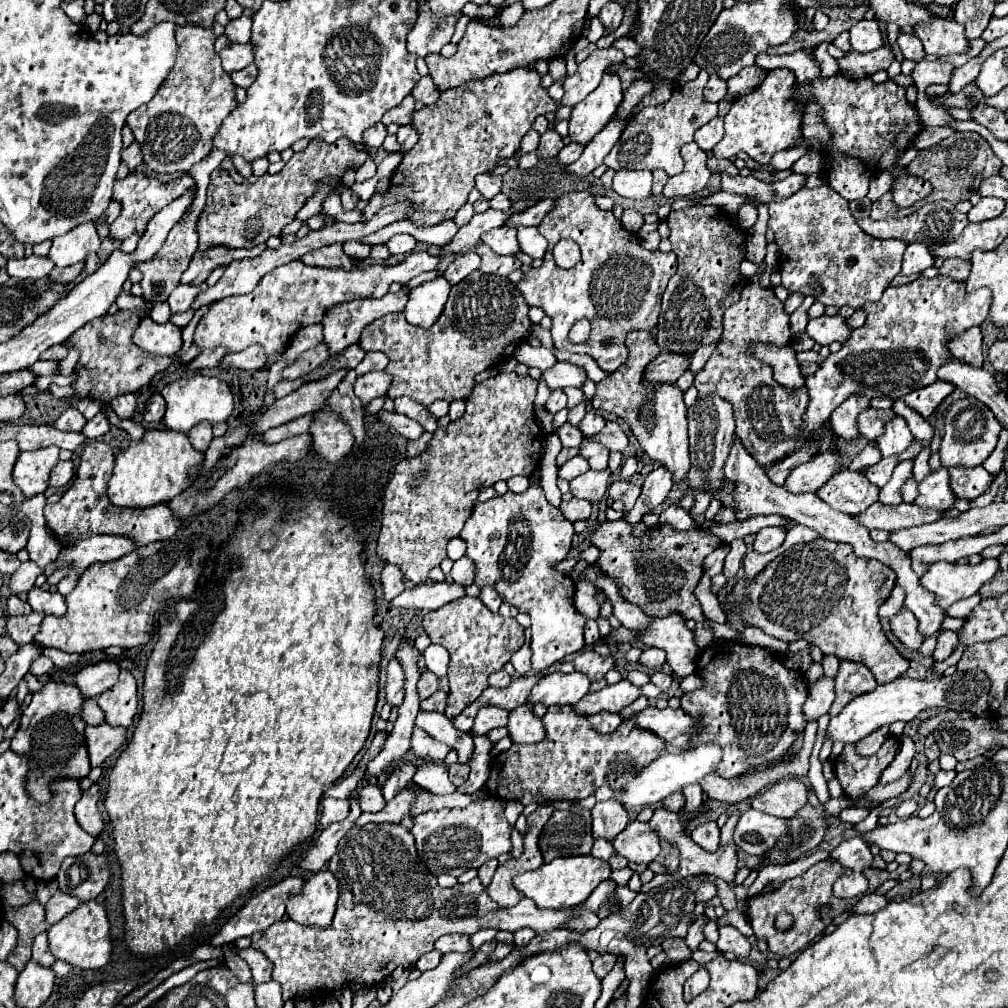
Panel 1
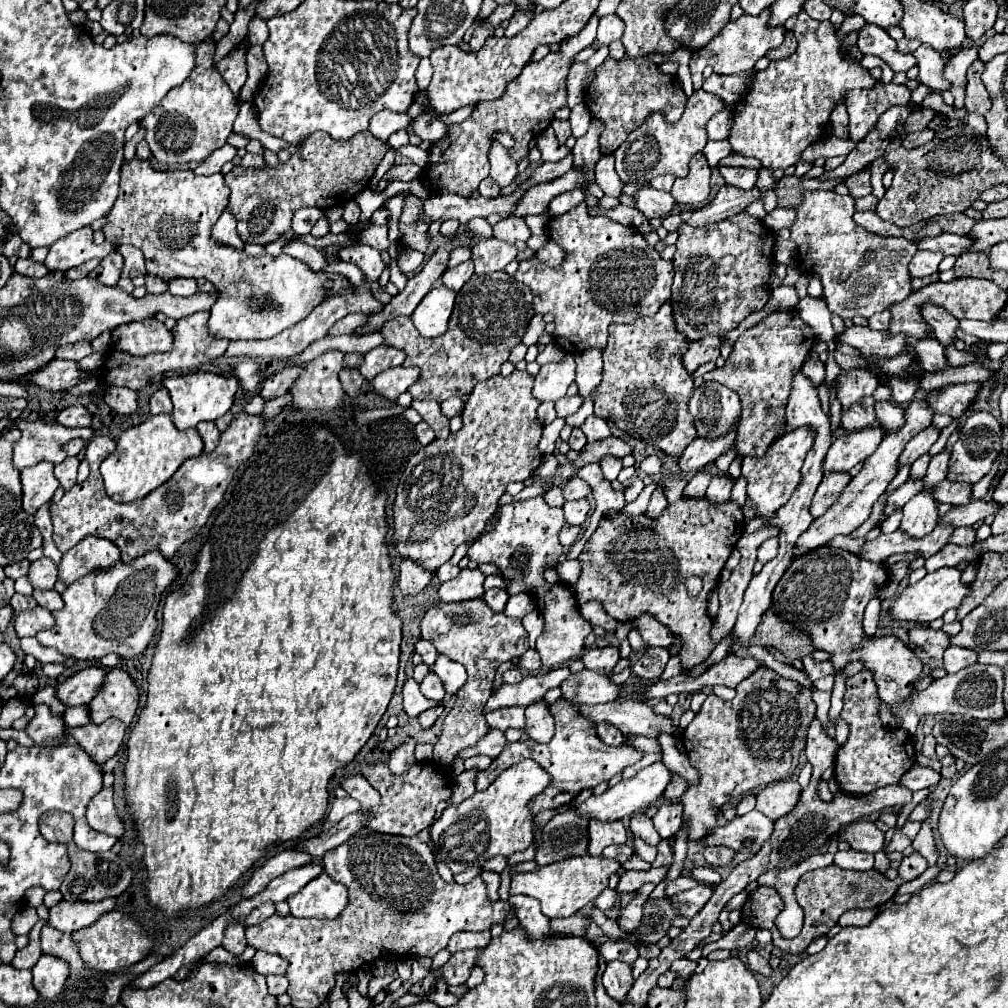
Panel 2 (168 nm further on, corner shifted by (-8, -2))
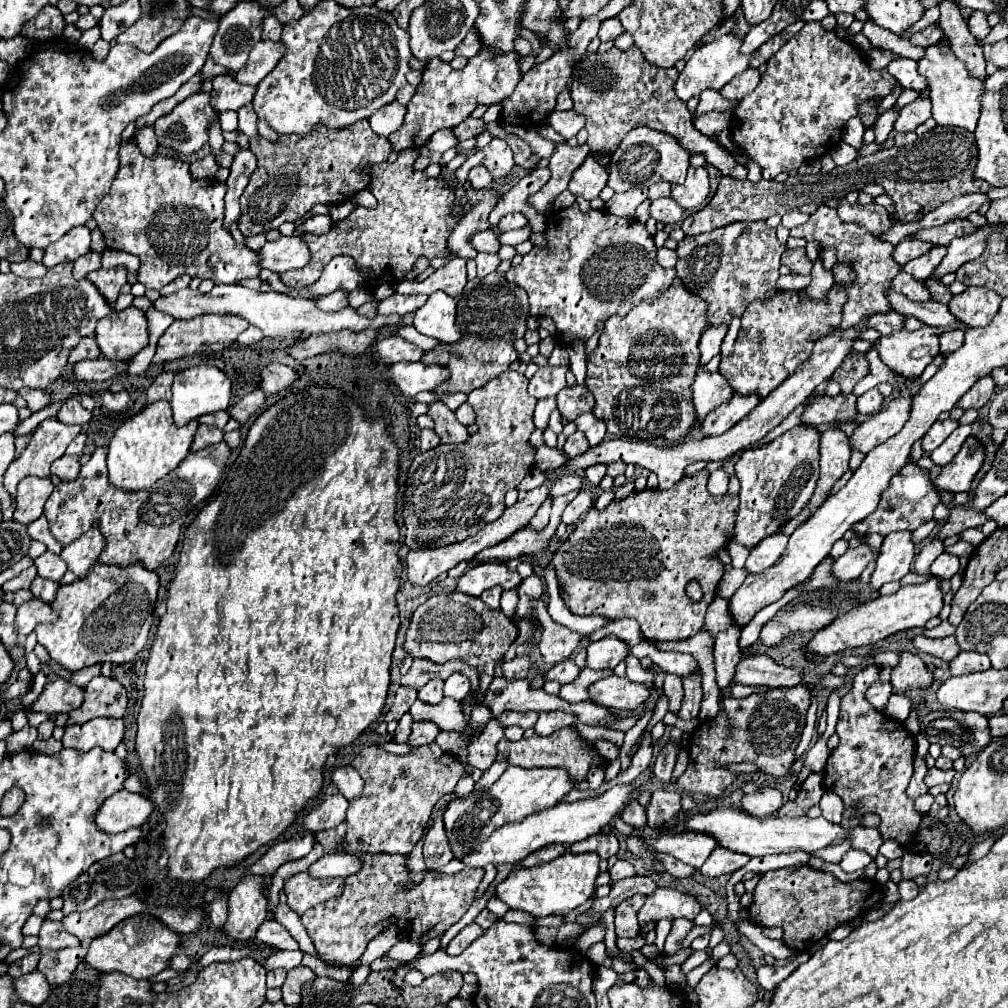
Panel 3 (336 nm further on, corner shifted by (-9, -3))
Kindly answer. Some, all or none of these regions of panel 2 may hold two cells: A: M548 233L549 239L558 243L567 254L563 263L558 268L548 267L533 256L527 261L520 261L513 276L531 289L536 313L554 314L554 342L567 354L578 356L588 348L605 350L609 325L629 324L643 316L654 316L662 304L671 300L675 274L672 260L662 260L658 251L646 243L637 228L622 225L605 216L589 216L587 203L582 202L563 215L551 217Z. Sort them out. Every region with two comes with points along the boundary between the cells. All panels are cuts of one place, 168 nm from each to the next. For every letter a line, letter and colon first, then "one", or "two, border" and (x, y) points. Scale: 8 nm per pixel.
A: one

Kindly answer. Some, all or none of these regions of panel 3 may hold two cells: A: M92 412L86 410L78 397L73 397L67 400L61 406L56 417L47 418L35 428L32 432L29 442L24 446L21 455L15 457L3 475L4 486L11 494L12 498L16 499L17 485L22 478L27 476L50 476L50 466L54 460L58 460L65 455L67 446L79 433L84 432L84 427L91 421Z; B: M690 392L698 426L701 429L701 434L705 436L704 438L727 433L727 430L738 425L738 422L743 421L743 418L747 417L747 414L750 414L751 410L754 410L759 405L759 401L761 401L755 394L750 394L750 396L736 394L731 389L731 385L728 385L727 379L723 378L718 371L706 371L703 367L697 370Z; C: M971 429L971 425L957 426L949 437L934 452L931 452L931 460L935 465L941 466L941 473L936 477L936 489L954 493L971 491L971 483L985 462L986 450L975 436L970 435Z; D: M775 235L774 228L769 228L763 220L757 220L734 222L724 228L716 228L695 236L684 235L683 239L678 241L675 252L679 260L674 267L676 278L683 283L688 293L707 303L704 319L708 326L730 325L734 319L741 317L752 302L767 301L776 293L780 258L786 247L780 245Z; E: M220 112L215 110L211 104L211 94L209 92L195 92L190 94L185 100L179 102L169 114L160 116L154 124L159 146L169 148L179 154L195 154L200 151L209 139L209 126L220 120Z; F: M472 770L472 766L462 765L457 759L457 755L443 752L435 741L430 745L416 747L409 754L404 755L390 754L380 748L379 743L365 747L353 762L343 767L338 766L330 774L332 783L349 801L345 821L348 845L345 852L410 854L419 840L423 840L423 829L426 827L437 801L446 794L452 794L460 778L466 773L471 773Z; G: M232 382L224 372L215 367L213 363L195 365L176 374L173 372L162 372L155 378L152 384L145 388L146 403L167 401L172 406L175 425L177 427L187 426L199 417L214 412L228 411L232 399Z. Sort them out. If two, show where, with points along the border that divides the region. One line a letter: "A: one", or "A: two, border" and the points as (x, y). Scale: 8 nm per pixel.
A: two, border (55, 417), (64, 423), (76, 423), (83, 427)
B: two, border (735, 392), (728, 401), (724, 401), (715, 407), (698, 422)
C: two, border (969, 434), (961, 444), (958, 452), (941, 467)
D: one
E: one
F: two, border (350, 763), (362, 778), (364, 786), (361, 796), (349, 801)
G: two, border (174, 374), (171, 384), (170, 401)

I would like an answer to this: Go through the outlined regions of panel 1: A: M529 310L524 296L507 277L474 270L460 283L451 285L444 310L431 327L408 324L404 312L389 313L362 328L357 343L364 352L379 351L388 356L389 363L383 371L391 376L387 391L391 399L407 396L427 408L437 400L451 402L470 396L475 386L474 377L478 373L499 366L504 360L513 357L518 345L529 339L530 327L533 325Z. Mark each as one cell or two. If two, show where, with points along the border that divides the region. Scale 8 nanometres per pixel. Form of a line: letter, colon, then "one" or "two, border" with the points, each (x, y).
A: one

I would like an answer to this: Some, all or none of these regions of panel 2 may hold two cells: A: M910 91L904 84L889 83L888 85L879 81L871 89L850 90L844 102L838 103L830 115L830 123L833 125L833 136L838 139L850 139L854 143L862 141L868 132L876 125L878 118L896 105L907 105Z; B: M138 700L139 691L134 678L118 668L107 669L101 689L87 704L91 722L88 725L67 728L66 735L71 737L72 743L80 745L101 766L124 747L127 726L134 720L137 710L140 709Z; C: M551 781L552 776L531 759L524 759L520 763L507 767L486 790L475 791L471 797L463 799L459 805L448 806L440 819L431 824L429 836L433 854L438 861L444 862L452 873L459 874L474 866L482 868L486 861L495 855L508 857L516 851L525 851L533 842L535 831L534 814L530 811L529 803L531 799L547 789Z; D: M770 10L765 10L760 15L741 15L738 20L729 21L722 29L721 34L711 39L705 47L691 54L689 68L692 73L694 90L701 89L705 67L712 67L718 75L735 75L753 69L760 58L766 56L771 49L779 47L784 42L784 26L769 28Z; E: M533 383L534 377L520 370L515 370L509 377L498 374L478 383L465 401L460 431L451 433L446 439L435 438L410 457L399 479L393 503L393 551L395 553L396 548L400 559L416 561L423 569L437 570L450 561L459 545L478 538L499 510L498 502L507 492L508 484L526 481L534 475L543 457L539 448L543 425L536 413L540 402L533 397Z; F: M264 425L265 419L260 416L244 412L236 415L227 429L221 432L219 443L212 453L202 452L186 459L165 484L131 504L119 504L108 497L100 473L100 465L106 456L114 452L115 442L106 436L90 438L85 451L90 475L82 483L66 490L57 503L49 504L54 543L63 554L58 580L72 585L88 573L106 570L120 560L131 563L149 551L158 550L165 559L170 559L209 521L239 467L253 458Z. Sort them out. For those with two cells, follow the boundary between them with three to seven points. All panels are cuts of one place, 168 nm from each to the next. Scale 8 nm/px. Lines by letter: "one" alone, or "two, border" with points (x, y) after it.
A: two, border (845, 101), (844, 105), (849, 117), (849, 137)
B: two, border (91, 722), (98, 723), (109, 717), (114, 717), (127, 725)
C: one
D: one
E: one
F: two, border (62, 553), (75, 545), (84, 536), (93, 534), (108, 539), (118, 549), (121, 559)

